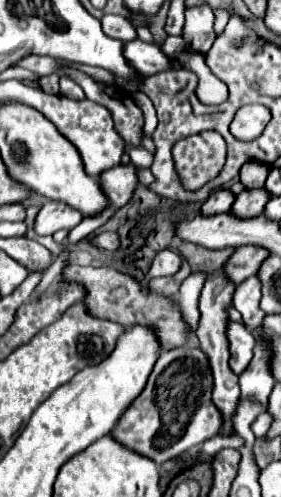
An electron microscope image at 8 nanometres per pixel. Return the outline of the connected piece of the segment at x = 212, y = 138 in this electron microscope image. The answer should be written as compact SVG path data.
M202 132L180 140L172 150L184 188L198 190L214 180L226 160L226 142L218 132Z

